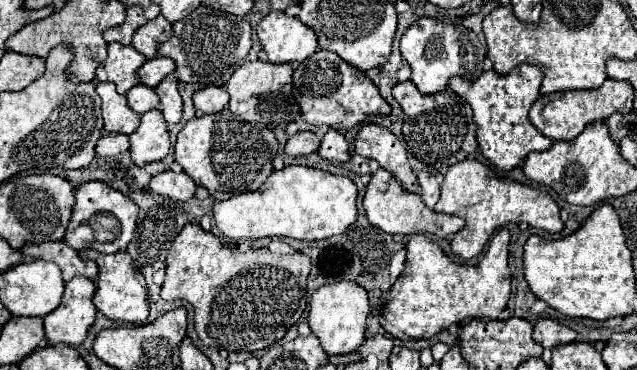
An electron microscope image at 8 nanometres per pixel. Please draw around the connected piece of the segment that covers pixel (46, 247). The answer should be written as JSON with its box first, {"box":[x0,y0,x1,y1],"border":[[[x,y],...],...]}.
{"box":[21,242,99,282],"border":[[[65,242],[27,244],[21,248],[21,252],[33,258],[39,258],[39,260],[55,262],[63,272],[65,282],[75,276],[87,276],[91,280],[97,280],[97,274],[99,274],[99,268],[95,262],[83,262],[79,254],[73,248],[69,248]]]}

